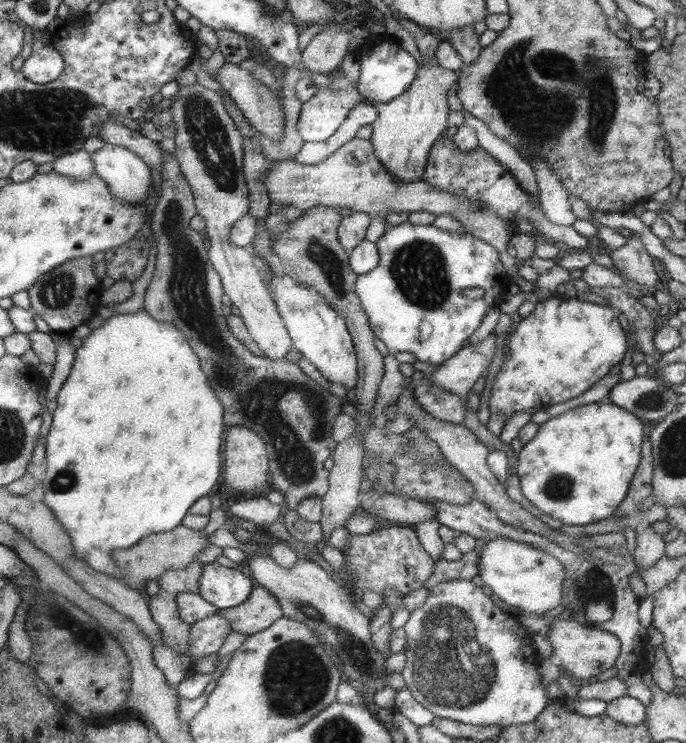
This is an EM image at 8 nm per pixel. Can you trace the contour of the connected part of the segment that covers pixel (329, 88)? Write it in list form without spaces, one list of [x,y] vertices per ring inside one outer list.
[[[332,72],[329,74],[329,78],[331,78],[331,81],[325,87],[318,88],[313,97],[301,103],[298,120],[296,121],[296,131],[303,142],[327,140],[335,130],[339,130],[339,127],[354,108],[353,106],[363,102],[368,104],[367,100],[357,92],[356,85],[347,80],[342,73]]]

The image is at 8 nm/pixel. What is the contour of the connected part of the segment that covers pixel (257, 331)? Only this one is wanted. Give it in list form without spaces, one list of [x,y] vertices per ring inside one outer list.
[[[195,83],[181,86],[169,106],[170,117],[175,124],[173,136],[174,158],[186,178],[194,197],[196,213],[204,220],[209,262],[221,278],[222,290],[231,304],[238,308],[239,317],[246,325],[250,337],[263,350],[263,357],[271,360],[286,358],[292,348],[290,335],[282,317],[278,314],[262,276],[253,267],[249,246],[231,244],[230,230],[235,221],[245,216],[250,208],[246,181],[243,178],[242,135],[224,110],[221,97],[214,90]]]

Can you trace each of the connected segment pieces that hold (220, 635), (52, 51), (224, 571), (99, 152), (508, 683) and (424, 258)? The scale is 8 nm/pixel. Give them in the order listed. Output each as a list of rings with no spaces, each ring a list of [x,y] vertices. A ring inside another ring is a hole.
[[[215,613],[192,626],[190,655],[194,661],[219,650],[225,636],[229,634],[229,625],[230,622],[223,615]]]
[[[52,44],[38,47],[34,54],[26,61],[21,72],[31,82],[50,84],[62,76],[66,67],[66,60]]]
[[[215,561],[203,564],[197,594],[218,610],[239,606],[253,589],[251,580],[235,567],[225,568]]]
[[[104,142],[90,155],[93,170],[107,184],[118,202],[141,202],[149,190],[151,172],[137,154]]]
[[[459,579],[456,581],[441,582],[437,586],[429,589],[427,599],[422,605],[410,612],[409,618],[402,626],[405,632],[404,654],[405,665],[399,672],[402,675],[405,688],[411,692],[411,696],[415,698],[415,702],[422,704],[429,712],[432,712],[439,718],[447,718],[447,720],[455,720],[455,722],[463,722],[463,724],[473,724],[473,726],[491,726],[505,727],[509,725],[527,724],[535,720],[535,717],[541,713],[541,710],[547,706],[547,698],[545,698],[545,690],[541,684],[541,676],[537,674],[535,668],[535,658],[531,644],[529,644],[529,636],[527,630],[523,626],[519,626],[515,622],[515,615],[509,616],[509,612],[505,614],[501,608],[497,608],[489,596],[483,594],[483,590],[467,579]]]
[[[404,221],[387,226],[375,241],[378,264],[365,274],[359,274],[355,290],[362,300],[363,310],[370,318],[371,330],[386,346],[389,355],[409,352],[423,364],[441,364],[461,350],[463,342],[477,330],[485,312],[496,308],[507,296],[510,281],[504,276],[502,262],[497,260],[497,250],[482,239],[475,240],[465,231],[452,233],[431,225],[415,225]],[[464,288],[481,288],[481,298],[469,299],[461,295]]]

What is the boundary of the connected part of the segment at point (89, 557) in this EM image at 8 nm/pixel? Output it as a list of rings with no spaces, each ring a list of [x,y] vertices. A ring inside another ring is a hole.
[[[143,310],[127,314],[109,311],[106,314],[106,320],[99,327],[90,330],[88,336],[82,339],[73,370],[67,376],[67,380],[57,396],[57,408],[53,412],[53,422],[45,445],[47,469],[45,479],[41,482],[45,488],[43,502],[55,512],[55,517],[73,540],[75,556],[79,560],[83,560],[93,570],[116,577],[119,575],[119,571],[117,571],[115,563],[111,562],[113,550],[129,548],[144,537],[174,530],[179,527],[181,518],[187,514],[189,506],[193,505],[195,500],[209,496],[209,492],[219,476],[219,470],[221,470],[219,446],[221,446],[221,434],[223,434],[222,403],[219,402],[215,392],[211,390],[209,379],[201,369],[201,360],[197,360],[197,355],[191,350],[182,331],[173,326],[171,322],[159,322],[159,320],[151,318]]]

